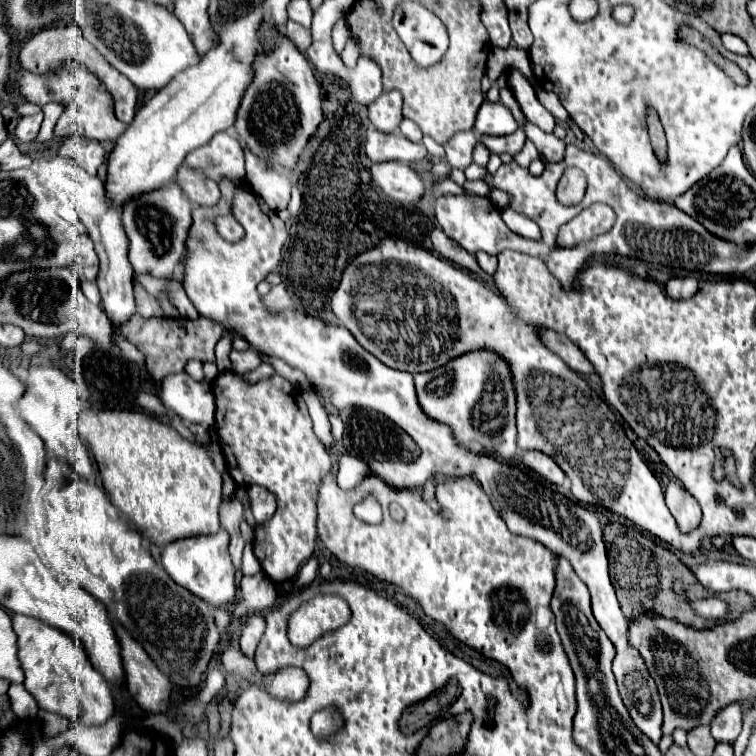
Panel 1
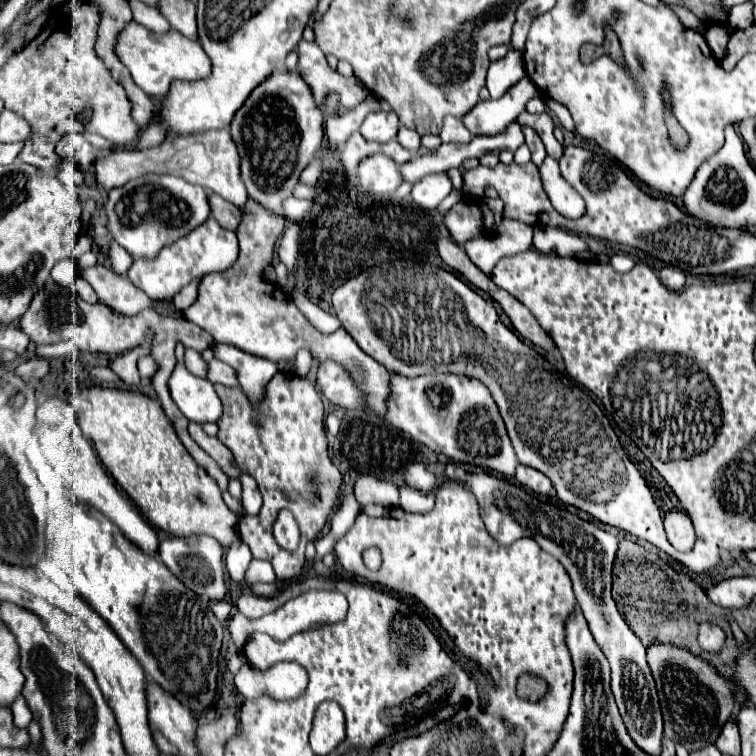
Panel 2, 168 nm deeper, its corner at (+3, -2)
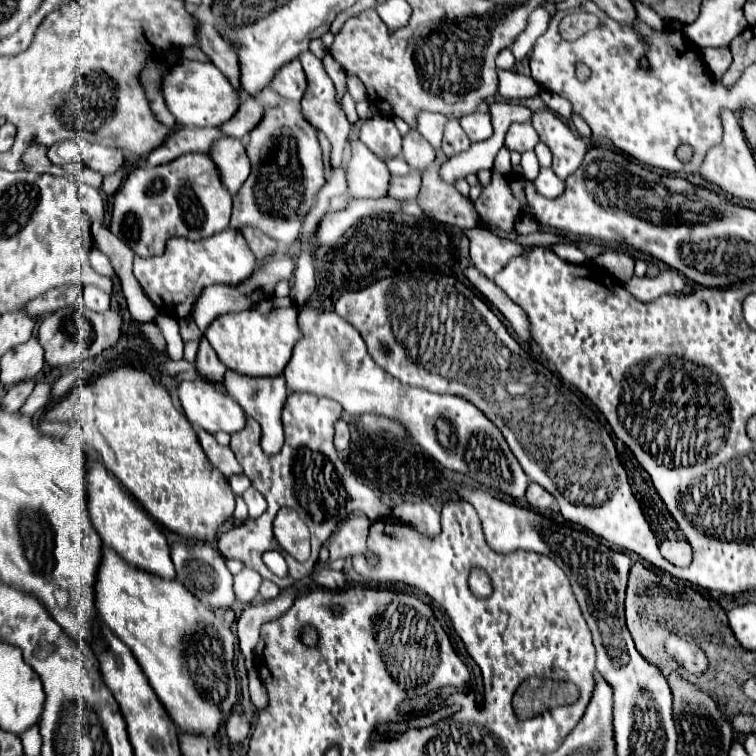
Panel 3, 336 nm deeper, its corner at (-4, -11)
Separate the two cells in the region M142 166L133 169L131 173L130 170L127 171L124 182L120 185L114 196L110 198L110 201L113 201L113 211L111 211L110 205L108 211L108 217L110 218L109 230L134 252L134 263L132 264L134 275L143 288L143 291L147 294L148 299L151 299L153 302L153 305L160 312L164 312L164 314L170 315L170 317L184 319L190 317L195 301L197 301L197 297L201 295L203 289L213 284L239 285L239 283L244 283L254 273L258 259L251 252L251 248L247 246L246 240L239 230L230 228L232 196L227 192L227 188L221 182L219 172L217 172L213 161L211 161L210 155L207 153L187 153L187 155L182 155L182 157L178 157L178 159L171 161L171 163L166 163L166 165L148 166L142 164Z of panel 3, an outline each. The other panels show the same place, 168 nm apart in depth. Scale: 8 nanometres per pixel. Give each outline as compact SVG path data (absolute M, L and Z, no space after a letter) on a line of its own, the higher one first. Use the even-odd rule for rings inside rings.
M187 153L187 155L182 155L182 157L178 157L178 159L171 161L171 163L166 163L166 165L148 166L142 164L142 166L143 167L133 169L131 173L130 170L127 171L124 182L120 185L120 188L118 188L114 196L110 198L110 201L113 201L113 211L111 211L111 205L108 211L108 217L110 218L110 232L113 233L113 235L116 235L116 238L119 238L123 244L130 247L130 250L132 250L134 254L140 255L141 258L155 257L163 254L167 241L172 239L172 237L181 237L185 238L185 240L198 241L200 239L209 238L214 233L219 233L224 231L224 229L230 228L232 217L232 196L227 192L227 188L224 187L221 182L219 172L217 172L213 161L211 161L210 155L207 153Z
M227 228L198 241L172 237L167 241L162 255L141 258L140 255L134 254L132 268L148 299L151 299L160 312L184 319L190 317L195 301L203 289L213 284L244 283L252 276L257 264L258 259L239 230Z

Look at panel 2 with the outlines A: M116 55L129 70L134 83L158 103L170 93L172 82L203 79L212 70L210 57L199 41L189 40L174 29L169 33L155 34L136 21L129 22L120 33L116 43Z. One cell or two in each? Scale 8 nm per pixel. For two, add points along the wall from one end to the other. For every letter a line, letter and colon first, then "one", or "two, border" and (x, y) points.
A: one

